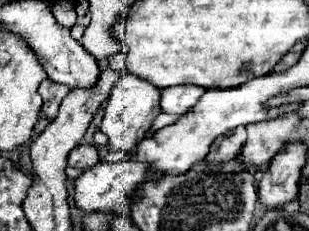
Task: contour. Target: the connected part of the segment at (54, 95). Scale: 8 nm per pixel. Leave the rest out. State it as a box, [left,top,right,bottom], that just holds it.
[39,78,69,120]

